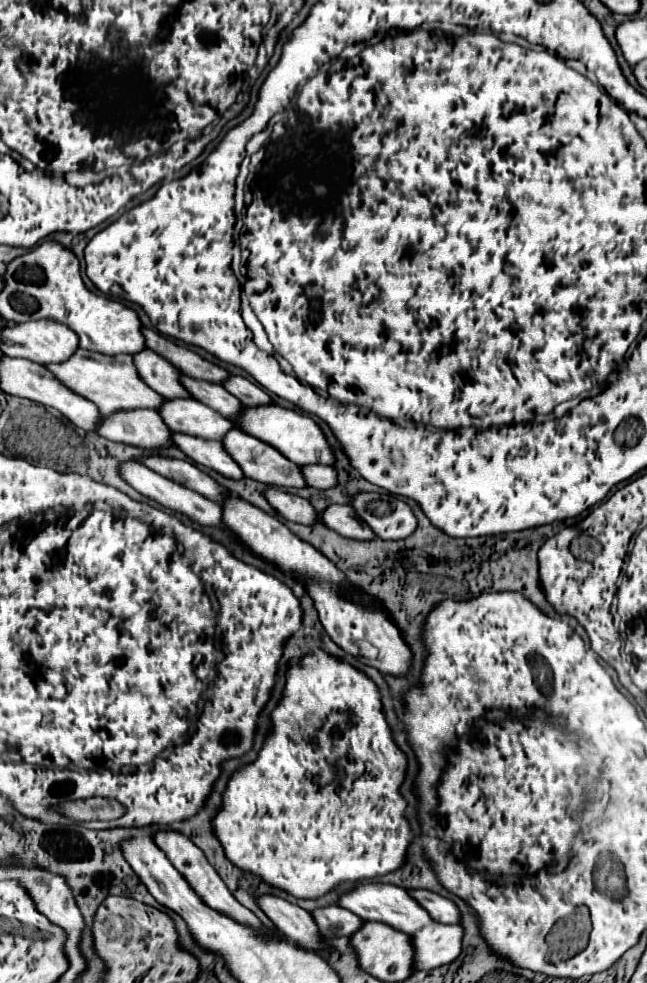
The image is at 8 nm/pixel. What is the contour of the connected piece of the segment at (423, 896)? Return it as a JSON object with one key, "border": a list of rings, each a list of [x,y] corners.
{"border":[[[421,889],[421,891],[409,891],[427,911],[431,911],[431,917],[437,921],[437,923],[461,923],[461,911],[459,907],[449,899],[449,897],[443,897],[439,893],[433,893],[433,891],[427,891],[427,889]]]}

